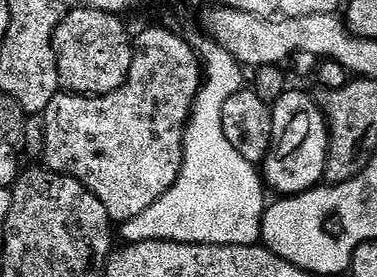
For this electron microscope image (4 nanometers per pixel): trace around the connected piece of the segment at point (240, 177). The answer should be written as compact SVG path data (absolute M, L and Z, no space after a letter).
M203 37L197 43L197 54L203 68L203 85L195 99L195 109L191 113L191 121L187 124L187 137L183 141L183 168L177 181L157 202L149 205L145 213L137 213L128 223L122 224L124 240L127 243L144 243L145 241L173 241L174 243L196 243L197 245L245 245L254 247L260 242L263 233L263 191L265 183L257 170L256 164L245 161L233 145L229 145L229 137L225 137L223 128L223 110L225 101L233 97L233 93L244 90L244 68L219 43L210 37Z

